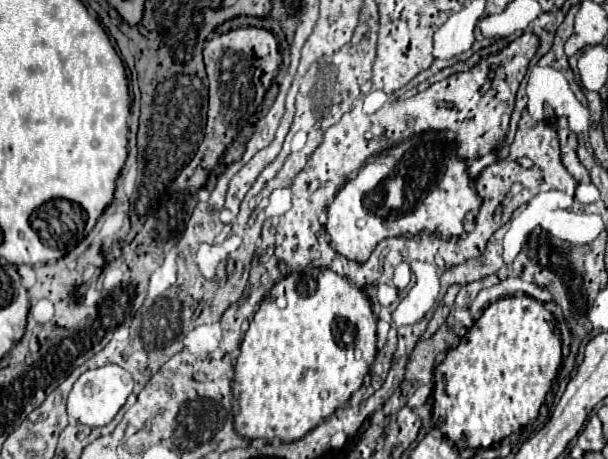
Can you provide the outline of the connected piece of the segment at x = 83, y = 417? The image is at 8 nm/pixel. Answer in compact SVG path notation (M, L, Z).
M105 365L99 369L85 371L73 385L69 399L67 399L67 413L83 425L101 427L107 425L117 411L125 405L127 397L133 391L133 377L119 365Z

